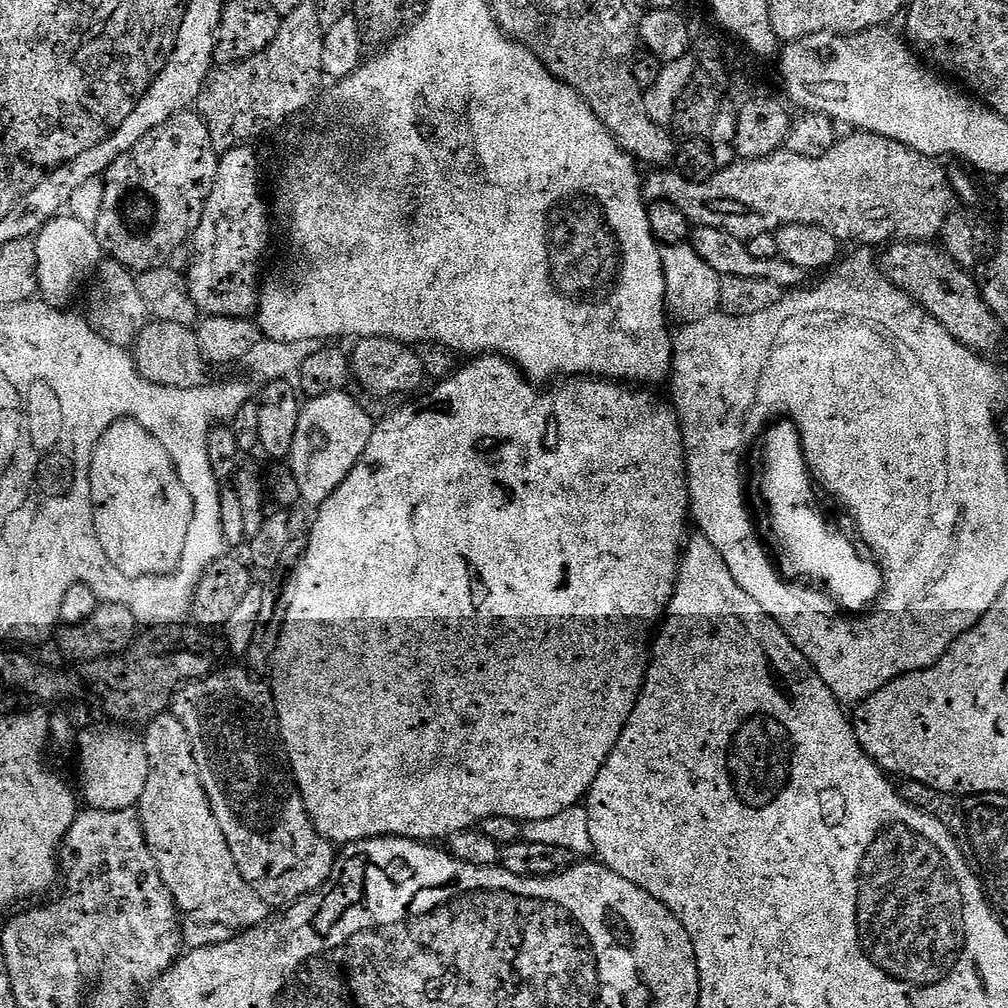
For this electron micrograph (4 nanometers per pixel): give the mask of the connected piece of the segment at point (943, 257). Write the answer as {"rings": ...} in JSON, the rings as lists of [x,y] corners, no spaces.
{"rings":[[[896,242],[887,249],[888,253],[884,256],[883,271],[893,284],[904,289],[917,304],[920,304],[928,311],[928,313],[936,319],[942,326],[946,326],[946,330],[950,330],[950,334],[956,340],[960,340],[965,344],[971,341],[972,344],[988,345],[989,341],[993,341],[997,333],[993,319],[990,318],[991,310],[986,306],[981,289],[976,288],[976,284],[967,276],[965,269],[957,264],[947,252],[939,247],[933,246],[928,242]]]}

